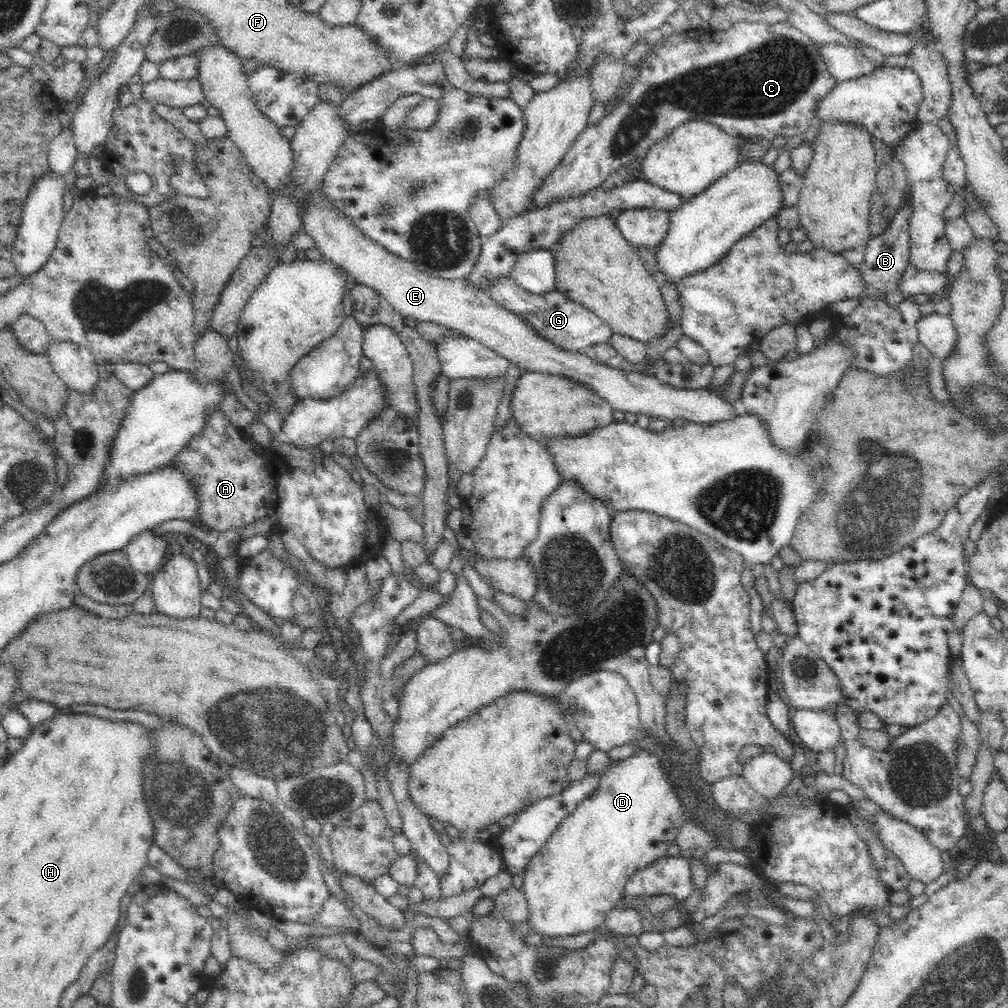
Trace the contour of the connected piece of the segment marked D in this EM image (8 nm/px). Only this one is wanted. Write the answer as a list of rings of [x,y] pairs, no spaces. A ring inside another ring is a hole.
[[[637,750],[634,755],[627,759],[617,760],[616,764],[610,768],[610,772],[603,774],[597,782],[596,788],[584,799],[576,810],[564,818],[560,822],[560,826],[550,835],[544,849],[540,849],[529,862],[524,871],[522,882],[522,894],[525,896],[527,904],[527,913],[525,916],[526,924],[530,926],[530,933],[538,934],[542,938],[566,938],[566,936],[574,936],[580,932],[588,932],[588,930],[596,930],[600,926],[604,926],[605,918],[608,911],[614,907],[618,900],[621,900],[622,892],[628,878],[636,872],[636,870],[644,868],[654,862],[657,858],[662,858],[667,854],[668,847],[675,843],[678,831],[682,828],[686,819],[686,809],[684,809],[678,793],[674,789],[672,780],[668,777],[668,772],[662,767],[662,760],[652,751]]]

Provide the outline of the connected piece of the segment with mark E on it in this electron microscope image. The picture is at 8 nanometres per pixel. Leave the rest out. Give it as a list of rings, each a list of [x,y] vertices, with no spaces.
[[[320,192],[314,194],[312,200],[313,206],[306,210],[304,216],[304,232],[314,239],[324,258],[350,274],[356,282],[380,293],[403,318],[436,322],[440,326],[458,331],[506,357],[515,373],[548,371],[552,374],[565,374],[592,385],[592,389],[596,389],[614,411],[642,414],[665,421],[682,418],[698,424],[730,422],[736,418],[733,404],[720,397],[713,388],[675,387],[660,382],[655,376],[600,364],[584,356],[583,352],[566,352],[556,348],[538,337],[525,320],[502,308],[488,293],[473,289],[463,279],[446,280],[421,272],[412,262],[401,260],[384,247],[364,238],[347,218],[336,216],[328,202],[320,198]]]

